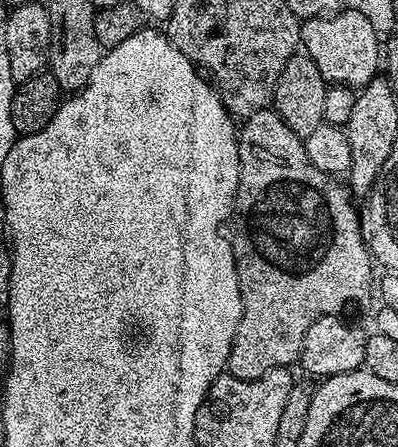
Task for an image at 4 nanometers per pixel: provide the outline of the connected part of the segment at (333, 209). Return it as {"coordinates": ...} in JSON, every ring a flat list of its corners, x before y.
{"coordinates":[[275,109,249,115,243,123,238,131,240,180,230,230,240,282,242,317,234,333,226,371,239,379,257,379,279,367,299,364,306,329,310,329,318,317,340,315,347,303,367,297,374,260,362,230,361,212,359,215,351,203,349,188,339,178,310,165,303,138,292,132]]}

